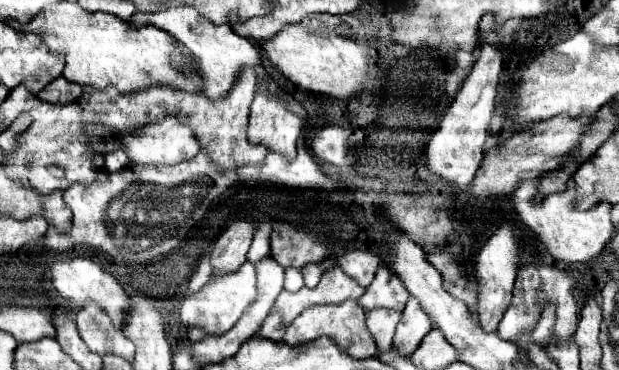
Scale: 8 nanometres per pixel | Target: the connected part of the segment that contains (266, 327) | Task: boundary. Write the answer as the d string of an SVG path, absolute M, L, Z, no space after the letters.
M270 311L270 315L266 317L264 325L260 327L260 331L256 335L268 337L272 341L282 341L284 335L284 325L282 325L282 315L278 311Z

